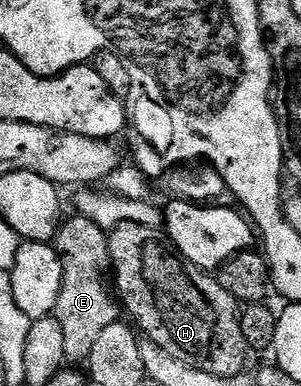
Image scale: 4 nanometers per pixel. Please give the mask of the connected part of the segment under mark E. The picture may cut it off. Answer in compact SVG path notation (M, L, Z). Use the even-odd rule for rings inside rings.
M71 217L67 222L63 221L57 231L56 249L62 261L62 287L54 314L60 320L60 326L64 328L67 363L82 364L89 359L92 344L96 344L96 339L104 333L104 328L119 321L120 306L108 285L108 271L112 263L107 231L90 219Z

